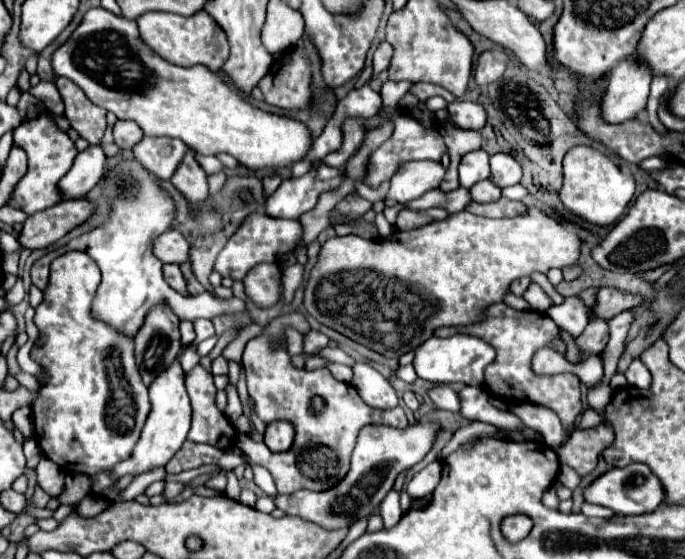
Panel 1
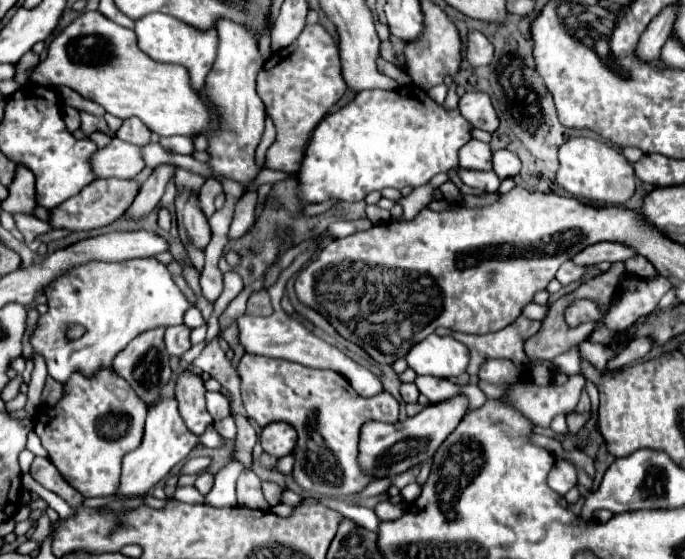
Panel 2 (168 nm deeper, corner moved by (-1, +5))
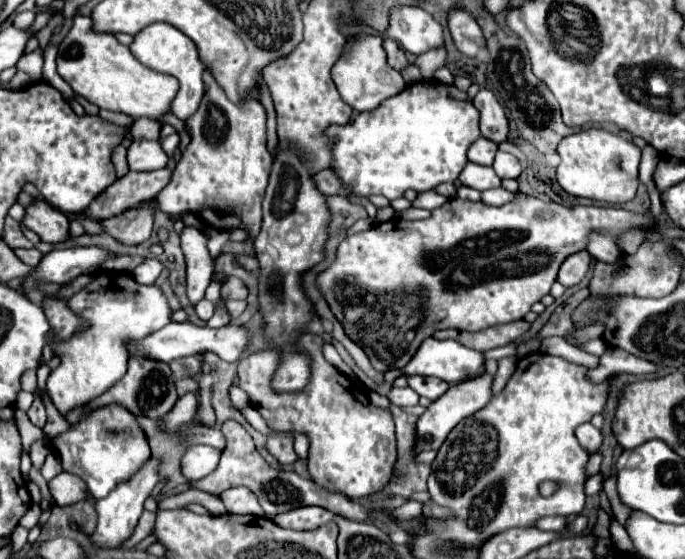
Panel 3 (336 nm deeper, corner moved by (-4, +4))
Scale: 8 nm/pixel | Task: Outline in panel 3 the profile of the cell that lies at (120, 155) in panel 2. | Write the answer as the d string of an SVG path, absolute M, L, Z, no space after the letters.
M133 141L127 149L127 161L133 171L155 171L165 167L169 157L159 141Z

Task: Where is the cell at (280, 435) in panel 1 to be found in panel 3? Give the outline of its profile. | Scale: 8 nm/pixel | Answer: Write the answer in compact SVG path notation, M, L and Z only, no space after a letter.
M277 433L267 439L267 449L281 465L291 465L297 461L297 453L293 451L293 439L289 433Z

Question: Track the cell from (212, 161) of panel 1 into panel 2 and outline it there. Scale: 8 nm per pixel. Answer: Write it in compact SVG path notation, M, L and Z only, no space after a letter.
M170 136L170 138L160 138L160 144L164 148L170 148L178 154L194 154L194 142L186 136Z

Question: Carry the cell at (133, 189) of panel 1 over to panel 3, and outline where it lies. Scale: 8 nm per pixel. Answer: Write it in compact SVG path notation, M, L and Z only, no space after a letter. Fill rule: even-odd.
M129 275L111 277L115 279L95 279L69 299L73 311L87 319L91 327L89 331L73 335L69 341L57 347L61 365L49 375L47 393L61 415L67 415L75 407L87 405L91 399L103 395L109 387L113 387L113 383L117 383L125 375L129 361L125 337L143 339L171 323L171 309L161 289L157 289L155 285L141 285ZM115 283L119 283L119 287L115 287Z

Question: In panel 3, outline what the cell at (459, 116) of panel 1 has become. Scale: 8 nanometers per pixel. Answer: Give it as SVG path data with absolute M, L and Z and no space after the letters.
M483 87L475 95L473 105L481 113L481 135L485 139L491 139L493 143L503 143L509 133L509 121L505 117L503 107L497 101L497 97L493 95L493 91Z

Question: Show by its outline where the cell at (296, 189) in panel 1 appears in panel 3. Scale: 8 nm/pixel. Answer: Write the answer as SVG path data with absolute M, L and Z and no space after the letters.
M439 81L407 85L375 111L359 113L355 121L343 127L329 127L327 135L337 137L333 171L349 189L361 197L383 195L389 201L403 197L407 189L423 193L441 183L453 183L469 161L469 145L481 137L479 111L473 103L453 99Z

